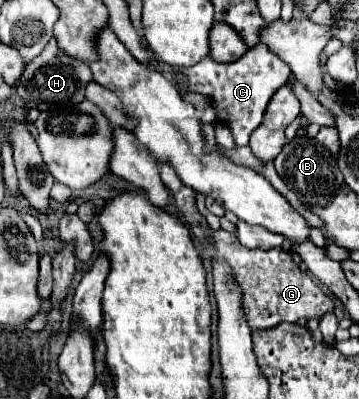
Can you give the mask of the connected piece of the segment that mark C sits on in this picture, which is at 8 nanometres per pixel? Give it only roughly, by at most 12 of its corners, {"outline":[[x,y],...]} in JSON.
{"outline":[[266,44],[230,64],[174,68],[248,144],[290,66]]}

